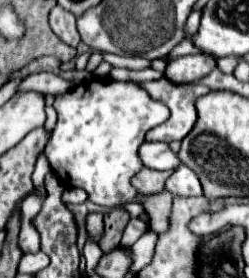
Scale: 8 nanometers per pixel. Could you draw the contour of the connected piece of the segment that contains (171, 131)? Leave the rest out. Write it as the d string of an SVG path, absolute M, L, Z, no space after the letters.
M168 79L146 81L140 85L152 99L162 101L170 109L170 119L158 127L154 127L146 141L182 141L196 123L196 99L200 95L210 93L204 85L174 85Z

